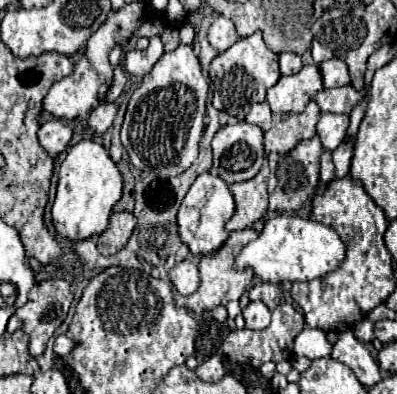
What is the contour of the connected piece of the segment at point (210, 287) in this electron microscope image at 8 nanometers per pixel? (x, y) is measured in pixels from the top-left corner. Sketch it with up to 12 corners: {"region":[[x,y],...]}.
{"region":[[230,233],[198,263],[200,287],[178,295],[176,305],[202,315],[238,301],[254,273],[234,269],[234,255],[258,237]]}

